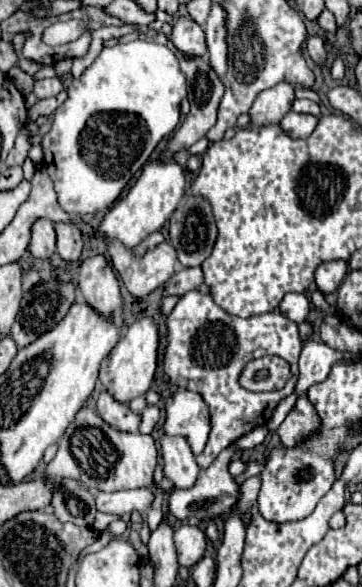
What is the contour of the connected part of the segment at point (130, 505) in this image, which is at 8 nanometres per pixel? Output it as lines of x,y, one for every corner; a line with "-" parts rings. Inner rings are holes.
147,488
139,490
119,490
119,492
99,492
97,494
97,510
107,514
131,514
145,512
153,502
153,492

